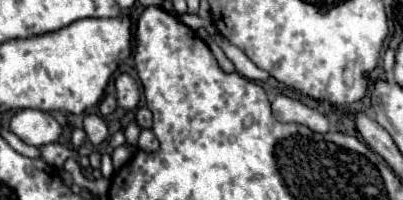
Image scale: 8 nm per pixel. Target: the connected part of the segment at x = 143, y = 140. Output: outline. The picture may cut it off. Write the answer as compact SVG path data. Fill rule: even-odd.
M141 129L141 135L139 135L137 145L139 145L141 151L147 151L147 153L159 149L159 141L157 141L157 137L153 135L151 129Z

